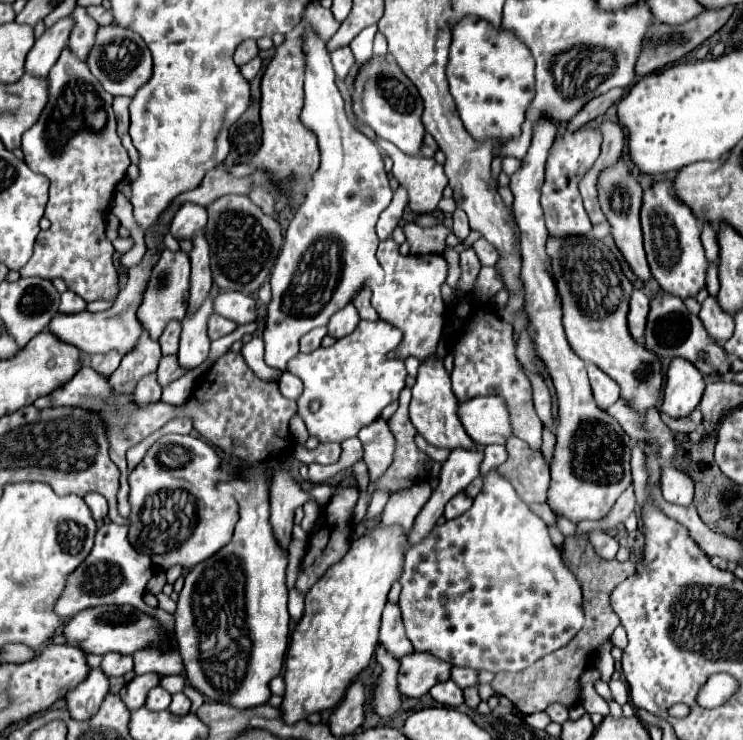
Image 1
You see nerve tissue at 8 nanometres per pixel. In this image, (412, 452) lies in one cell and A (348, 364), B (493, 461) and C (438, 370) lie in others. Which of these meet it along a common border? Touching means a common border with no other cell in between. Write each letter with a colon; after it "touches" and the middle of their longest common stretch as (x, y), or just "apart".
A: touches (400, 392)
B: apart
C: touches (409, 415)

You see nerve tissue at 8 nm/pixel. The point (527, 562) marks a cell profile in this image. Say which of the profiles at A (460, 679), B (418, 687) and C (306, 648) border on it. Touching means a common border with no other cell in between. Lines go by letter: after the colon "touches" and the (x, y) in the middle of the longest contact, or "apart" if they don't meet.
A: touches (465, 667)
B: touches (435, 656)
C: touches (403, 562)

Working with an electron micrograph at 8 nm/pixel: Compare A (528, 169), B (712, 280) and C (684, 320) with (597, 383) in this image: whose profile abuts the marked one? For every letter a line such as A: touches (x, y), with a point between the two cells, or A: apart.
A: touches (592, 390)
B: apart
C: apart

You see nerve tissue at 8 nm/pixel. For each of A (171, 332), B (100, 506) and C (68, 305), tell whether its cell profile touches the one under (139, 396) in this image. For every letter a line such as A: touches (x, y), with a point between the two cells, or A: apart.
A: apart
B: apart
C: apart

